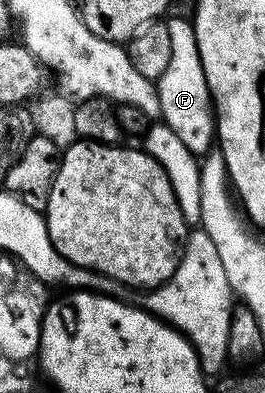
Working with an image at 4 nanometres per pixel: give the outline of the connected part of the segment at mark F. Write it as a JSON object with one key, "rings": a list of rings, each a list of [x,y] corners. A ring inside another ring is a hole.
{"rings":[[[176,16],[167,19],[170,33],[171,56],[169,67],[156,80],[159,92],[160,115],[163,123],[174,130],[184,145],[195,156],[202,156],[215,141],[215,113],[211,94],[206,84],[205,70],[198,56],[197,38],[191,21]]]}

